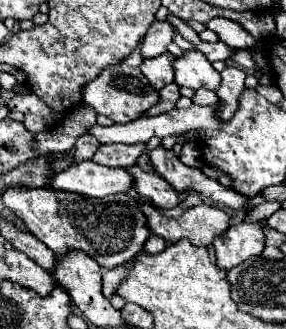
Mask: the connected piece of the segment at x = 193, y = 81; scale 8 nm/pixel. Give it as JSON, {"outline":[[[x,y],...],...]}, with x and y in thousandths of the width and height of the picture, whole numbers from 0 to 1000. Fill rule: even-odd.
{"outline":[[[640,155],[633,173],[612,173],[605,210],[612,210],[605,246],[633,264],[661,264],[661,271],[717,264],[738,277],[766,264],[766,222],[696,155]]]}

